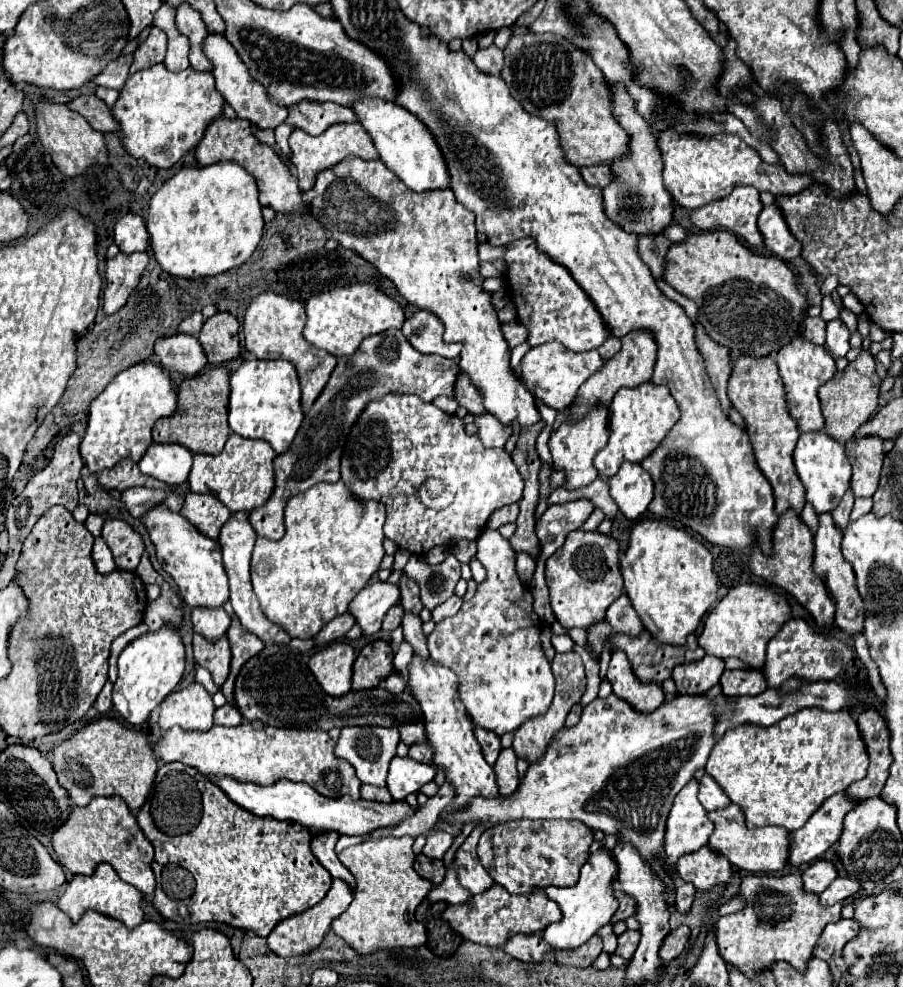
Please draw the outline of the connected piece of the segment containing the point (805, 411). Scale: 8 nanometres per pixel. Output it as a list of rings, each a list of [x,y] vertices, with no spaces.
[[[803,336],[795,338],[795,342],[783,346],[783,350],[779,350],[777,354],[777,364],[779,364],[779,374],[785,386],[785,398],[787,398],[787,410],[791,414],[791,418],[797,422],[797,428],[801,434],[805,432],[817,432],[825,426],[821,408],[819,408],[819,398],[817,398],[817,390],[829,380],[833,378],[833,374],[837,372],[835,368],[835,360],[825,352],[823,346],[815,346],[809,344]]]

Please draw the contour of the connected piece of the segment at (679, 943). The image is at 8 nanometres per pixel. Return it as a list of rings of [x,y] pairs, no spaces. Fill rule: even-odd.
[[[679,926],[679,928],[675,928],[675,930],[671,930],[667,934],[667,938],[663,940],[661,950],[659,950],[659,956],[663,958],[665,964],[671,962],[671,960],[675,960],[687,948],[689,934],[691,934],[691,930],[687,926]]]

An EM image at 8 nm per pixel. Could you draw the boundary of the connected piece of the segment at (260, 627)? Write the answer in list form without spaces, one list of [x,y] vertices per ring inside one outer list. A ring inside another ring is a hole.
[[[235,512],[231,514],[231,518],[223,524],[221,528],[221,534],[219,534],[219,546],[223,550],[223,566],[227,570],[227,576],[229,576],[229,590],[231,590],[231,604],[233,604],[233,610],[237,614],[237,618],[241,620],[241,624],[251,630],[253,634],[257,634],[263,642],[277,642],[277,644],[289,644],[289,634],[273,624],[271,620],[267,620],[267,616],[263,614],[261,606],[259,606],[259,600],[253,592],[253,586],[251,586],[251,572],[249,572],[249,560],[251,560],[251,550],[253,550],[253,544],[257,540],[257,534],[251,530],[251,524],[249,524],[249,512]]]

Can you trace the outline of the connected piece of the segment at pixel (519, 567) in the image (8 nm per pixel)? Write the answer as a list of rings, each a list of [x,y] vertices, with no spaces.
[[[515,552],[515,570],[519,580],[527,586],[533,580],[533,572],[535,572],[535,560],[529,554],[523,552]]]

